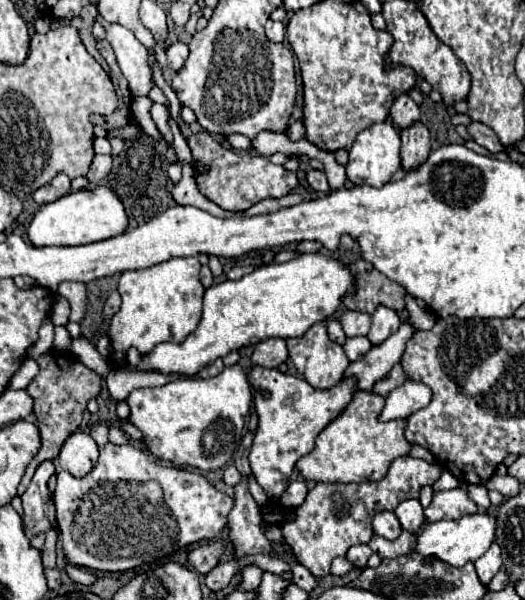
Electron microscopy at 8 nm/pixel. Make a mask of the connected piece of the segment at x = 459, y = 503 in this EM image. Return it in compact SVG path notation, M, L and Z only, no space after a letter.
M463 489L435 491L431 505L425 509L425 521L441 521L441 519L459 519L467 513L475 513L479 507L469 499Z

